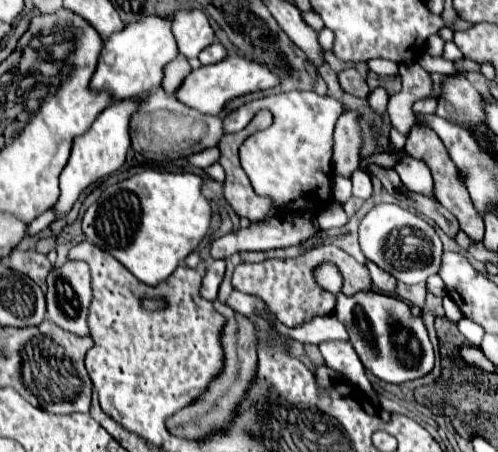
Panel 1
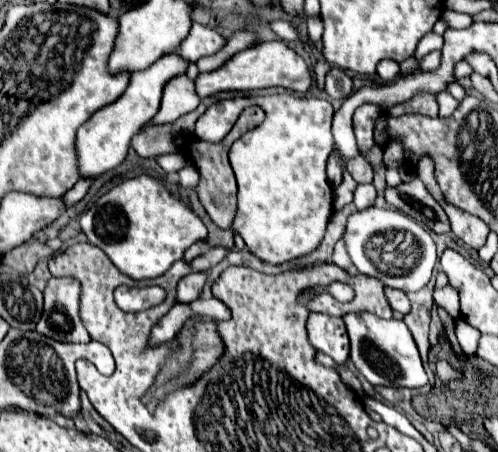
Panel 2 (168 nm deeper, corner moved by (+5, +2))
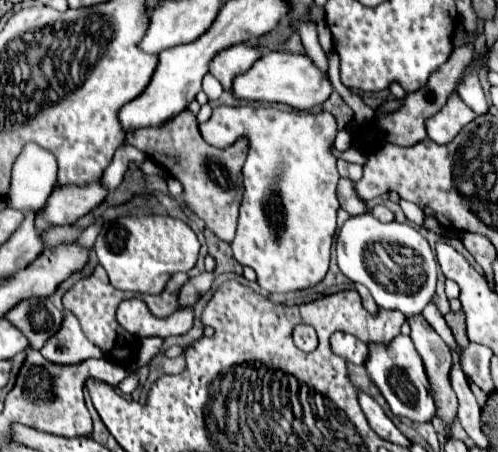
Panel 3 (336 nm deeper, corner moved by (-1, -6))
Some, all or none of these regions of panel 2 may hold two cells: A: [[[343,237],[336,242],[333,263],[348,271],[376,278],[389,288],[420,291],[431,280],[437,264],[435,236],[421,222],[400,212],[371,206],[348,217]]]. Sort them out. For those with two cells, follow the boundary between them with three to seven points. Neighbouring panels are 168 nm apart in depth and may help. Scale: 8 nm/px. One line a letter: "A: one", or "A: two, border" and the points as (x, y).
A: two, border (343, 236), (346, 251), (358, 272)

